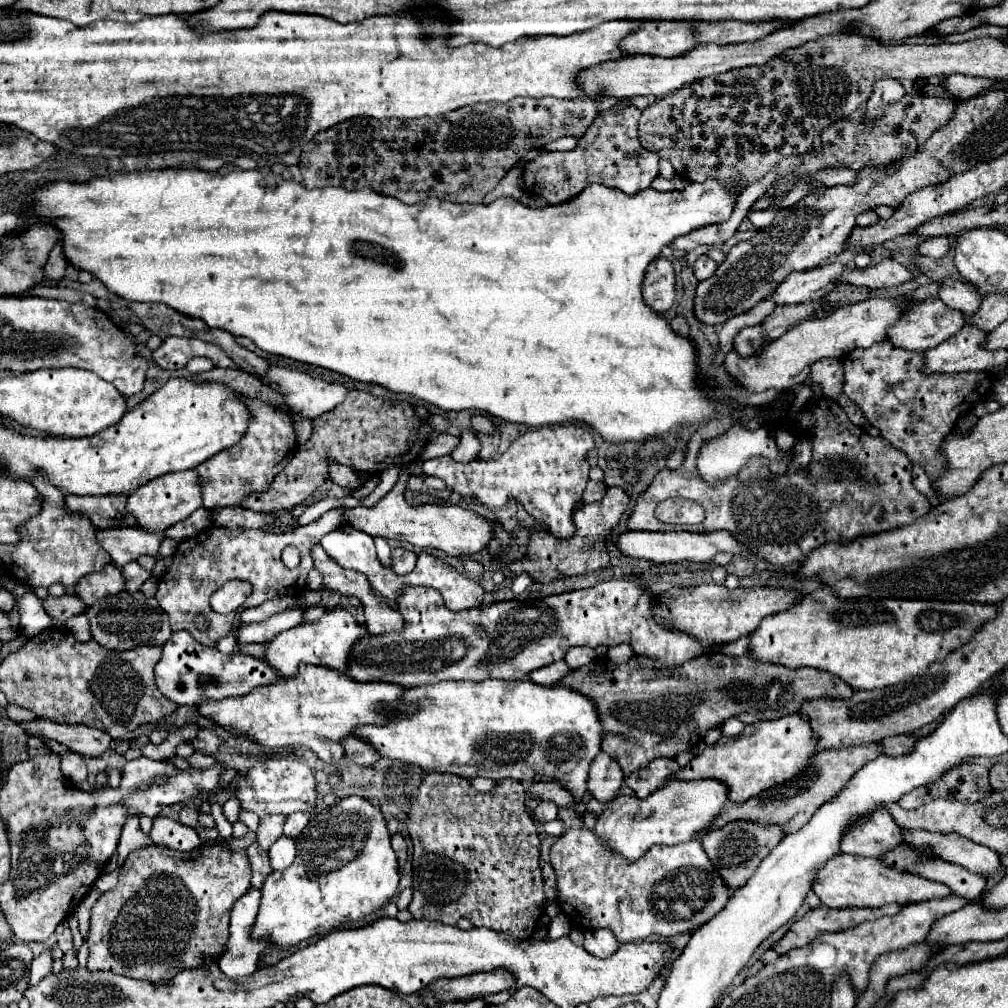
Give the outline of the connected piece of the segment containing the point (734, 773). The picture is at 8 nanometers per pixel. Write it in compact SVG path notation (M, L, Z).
M784 716L770 722L748 724L738 736L728 738L722 744L706 746L696 754L684 768L676 774L670 774L668 780L700 780L700 778L718 778L728 790L730 802L746 802L748 798L768 790L780 782L792 780L798 772L806 770L808 760L816 754L816 738L812 736L810 724L800 716Z

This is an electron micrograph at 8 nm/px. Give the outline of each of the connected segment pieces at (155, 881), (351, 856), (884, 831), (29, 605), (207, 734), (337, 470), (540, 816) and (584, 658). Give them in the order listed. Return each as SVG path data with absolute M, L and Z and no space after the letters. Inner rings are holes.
M222 844L200 850L190 854L146 846L128 854L116 888L104 892L92 908L88 970L110 970L128 978L158 982L180 970L202 966L202 954L218 958L228 938L230 910L250 888L252 872L246 852L230 852Z
M360 796L344 798L334 806L324 806L308 822L308 828L304 828L296 838L296 860L292 866L282 872L272 872L264 880L262 902L256 924L252 926L252 938L270 938L274 948L288 950L298 942L338 930L346 922L356 922L386 906L398 888L398 880L400 870L382 812Z
M876 810L876 814L872 814L872 818L864 818L856 830L844 834L840 852L880 858L880 854L892 850L894 846L902 846L902 828L896 826L888 810Z
M28 592L22 598L16 598L20 610L20 632L26 638L36 636L40 630L52 626L52 618L46 614L42 601L33 593Z
M200 730L198 736L196 736L196 740L194 740L194 748L200 750L202 754L216 752L218 744L220 744L220 740L218 740L216 732L210 732L210 730Z
M330 462L330 480L336 482L338 486L342 486L344 490L358 490L362 488L362 480L358 478L358 474L348 468L348 466L340 466L336 462Z
M542 800L536 808L534 808L534 820L538 824L544 824L544 822L550 822L554 820L558 814L558 806L554 802L548 802L548 800Z
M572 648L572 650L566 654L564 662L568 664L570 670L574 670L574 668L580 668L580 666L588 664L592 658L596 658L596 654L594 654L592 648Z

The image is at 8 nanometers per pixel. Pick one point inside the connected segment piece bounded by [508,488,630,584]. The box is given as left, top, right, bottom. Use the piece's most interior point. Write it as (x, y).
(546, 559)

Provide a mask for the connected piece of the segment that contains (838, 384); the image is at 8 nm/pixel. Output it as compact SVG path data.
M824 358L820 362L814 362L812 380L822 386L826 398L838 400L838 396L842 394L842 384L844 384L842 362L838 358Z

